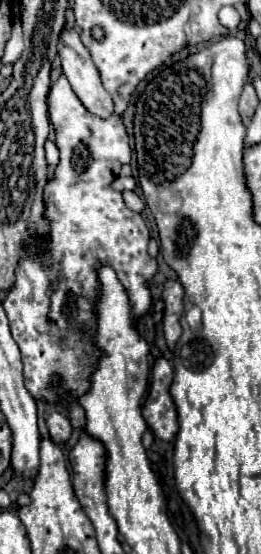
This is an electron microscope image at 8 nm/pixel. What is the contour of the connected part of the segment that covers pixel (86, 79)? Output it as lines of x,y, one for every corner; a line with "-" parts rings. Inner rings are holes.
63,30
59,38
59,54
63,74
83,106
99,118
109,118
113,114
113,100
103,88
99,72
75,30

